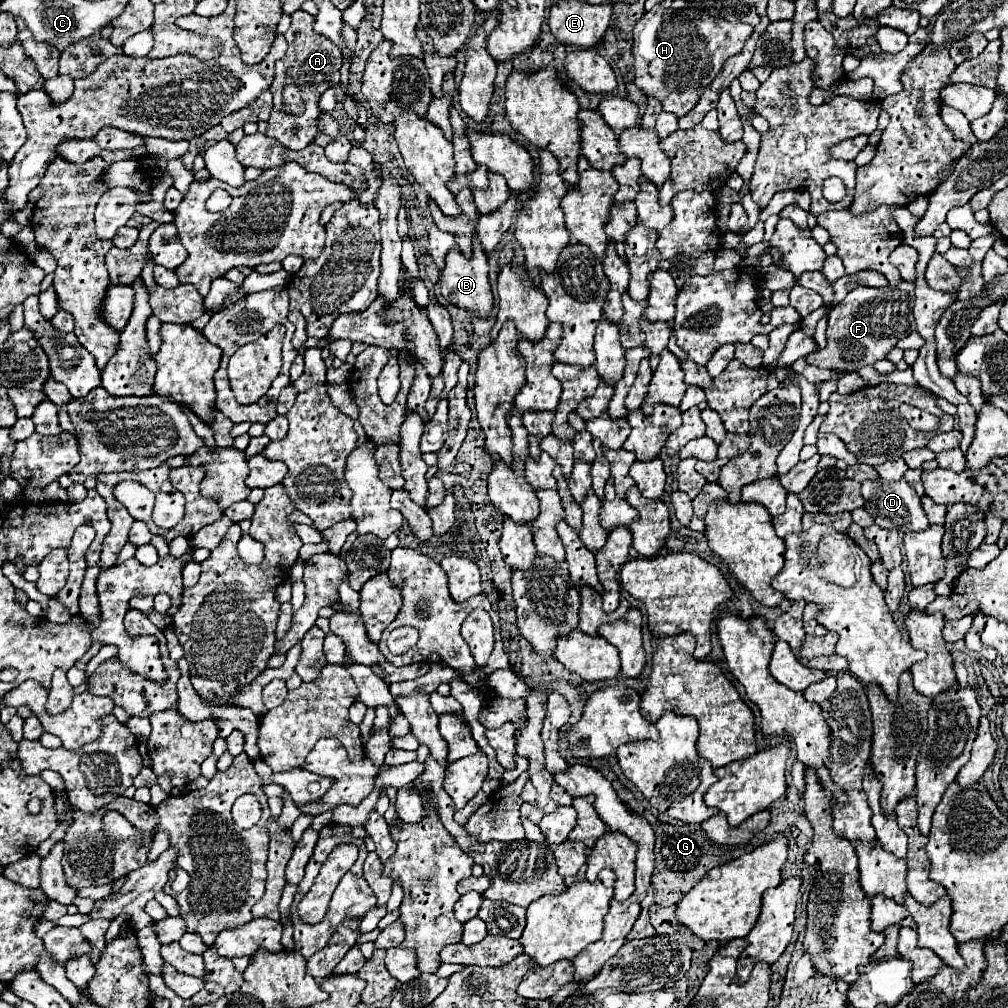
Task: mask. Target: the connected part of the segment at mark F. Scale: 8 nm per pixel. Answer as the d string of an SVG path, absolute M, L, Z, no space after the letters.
M902 280L898 286L852 290L842 302L830 308L828 314L828 346L810 354L806 360L818 368L830 368L836 372L856 372L862 366L874 366L874 362L888 356L906 330L914 330L912 316L912 290L914 284Z

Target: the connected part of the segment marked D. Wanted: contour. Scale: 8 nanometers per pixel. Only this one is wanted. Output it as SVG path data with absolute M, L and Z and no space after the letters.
M902 478L898 482L884 482L884 480L876 480L876 482L862 482L862 496L866 500L866 510L868 514L874 518L874 522L880 528L886 530L898 530L898 532L920 532L926 530L930 526L920 496L910 488L910 484Z

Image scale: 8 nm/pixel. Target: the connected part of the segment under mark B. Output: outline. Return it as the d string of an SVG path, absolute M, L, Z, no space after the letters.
M474 240L472 258L464 258L460 250L450 250L446 254L446 268L442 270L442 276L440 276L440 294L450 304L464 308L464 310L476 314L478 318L490 316L492 306L494 306L494 298L492 298L492 290L490 290L490 282L488 282L486 254L484 254L484 248L480 246L478 240Z

